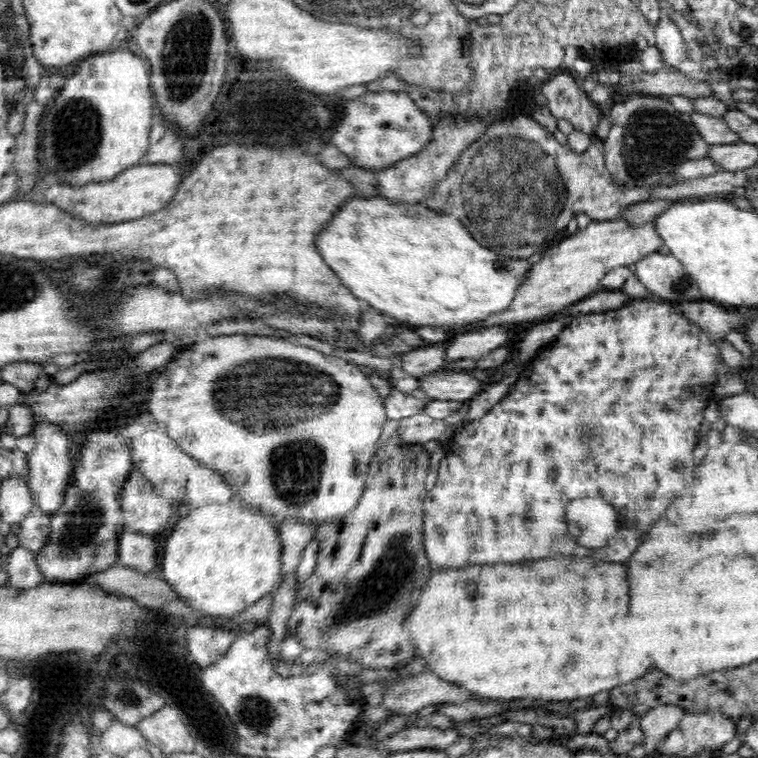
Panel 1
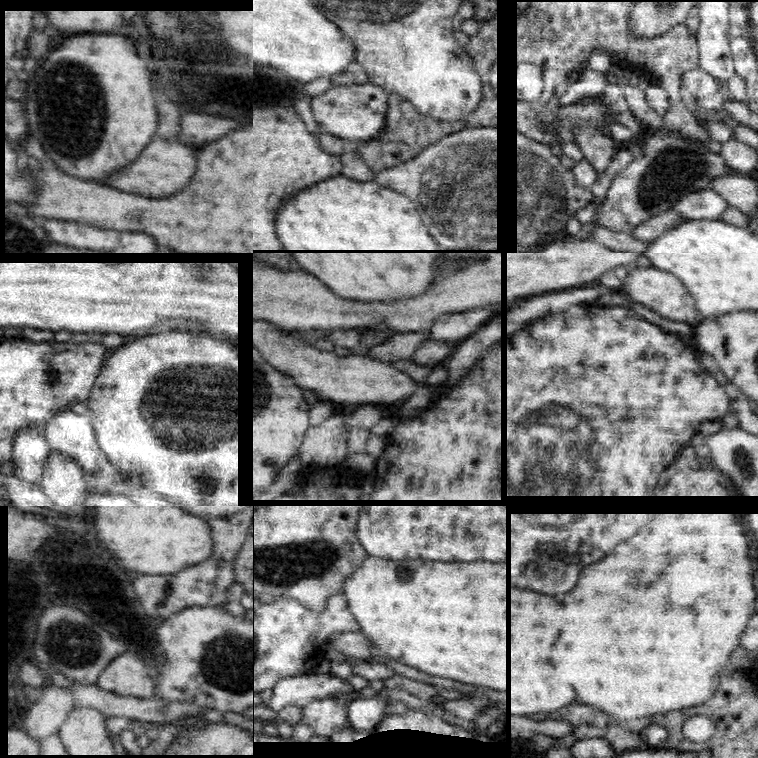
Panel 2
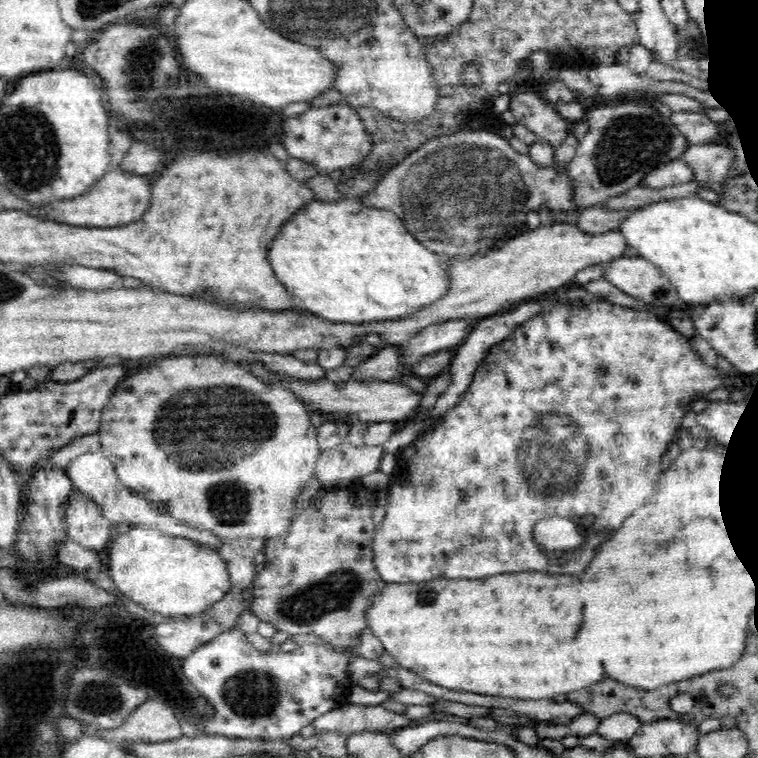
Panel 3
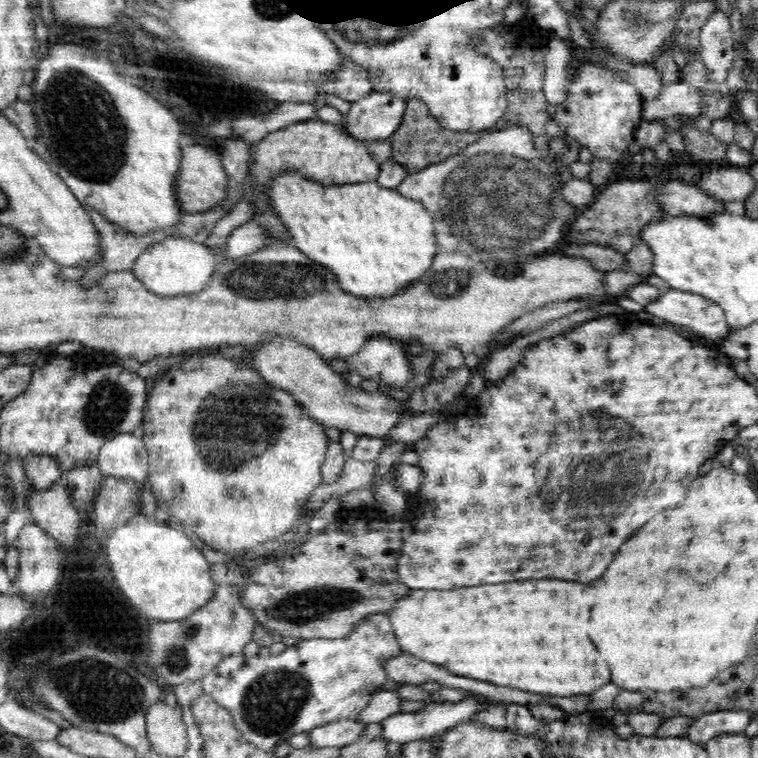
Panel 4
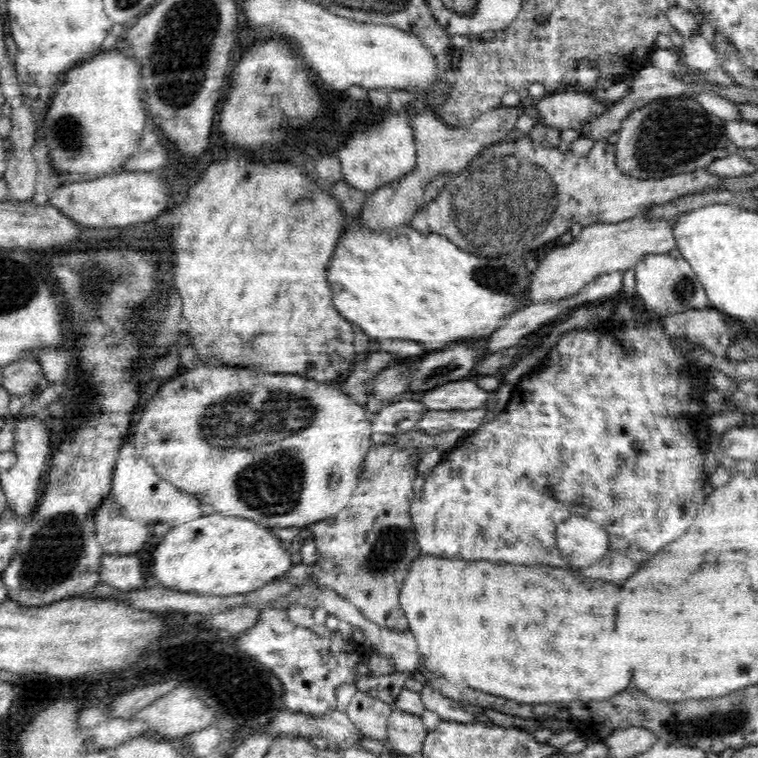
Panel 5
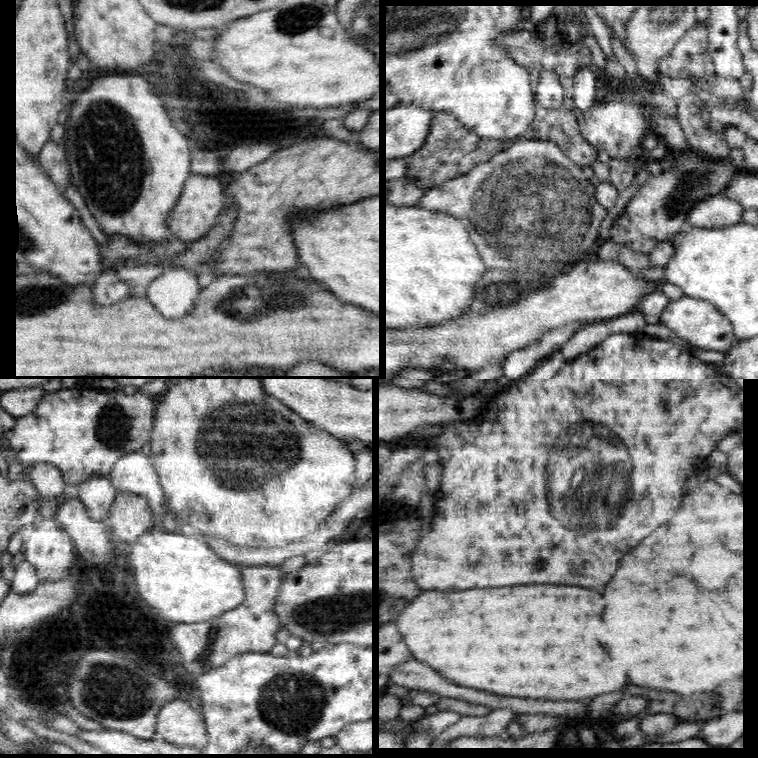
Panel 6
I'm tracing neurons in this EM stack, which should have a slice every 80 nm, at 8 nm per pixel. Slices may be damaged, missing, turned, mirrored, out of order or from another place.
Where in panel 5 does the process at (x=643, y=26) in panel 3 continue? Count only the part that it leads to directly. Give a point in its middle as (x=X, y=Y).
(x=699, y=56)

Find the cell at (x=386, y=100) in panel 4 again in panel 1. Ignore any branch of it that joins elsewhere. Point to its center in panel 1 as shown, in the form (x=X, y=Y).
(x=383, y=127)

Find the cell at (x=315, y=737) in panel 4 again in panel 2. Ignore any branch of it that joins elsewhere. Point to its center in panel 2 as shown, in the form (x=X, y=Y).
(x=302, y=690)

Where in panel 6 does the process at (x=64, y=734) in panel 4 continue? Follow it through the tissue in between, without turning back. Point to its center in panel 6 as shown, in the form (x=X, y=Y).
(x=124, y=747)

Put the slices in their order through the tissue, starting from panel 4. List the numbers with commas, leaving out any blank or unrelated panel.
4, 6, 2, 3, 1, 5

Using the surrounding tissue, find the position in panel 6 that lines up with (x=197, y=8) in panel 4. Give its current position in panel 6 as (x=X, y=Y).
(x=217, y=36)

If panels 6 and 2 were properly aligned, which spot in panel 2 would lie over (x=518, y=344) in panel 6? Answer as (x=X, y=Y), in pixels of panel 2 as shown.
(x=457, y=311)

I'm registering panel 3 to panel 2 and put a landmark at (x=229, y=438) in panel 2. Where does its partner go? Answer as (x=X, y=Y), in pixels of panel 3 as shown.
(x=245, y=456)

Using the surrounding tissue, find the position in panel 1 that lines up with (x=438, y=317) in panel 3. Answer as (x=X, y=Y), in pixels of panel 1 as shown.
(x=496, y=321)

